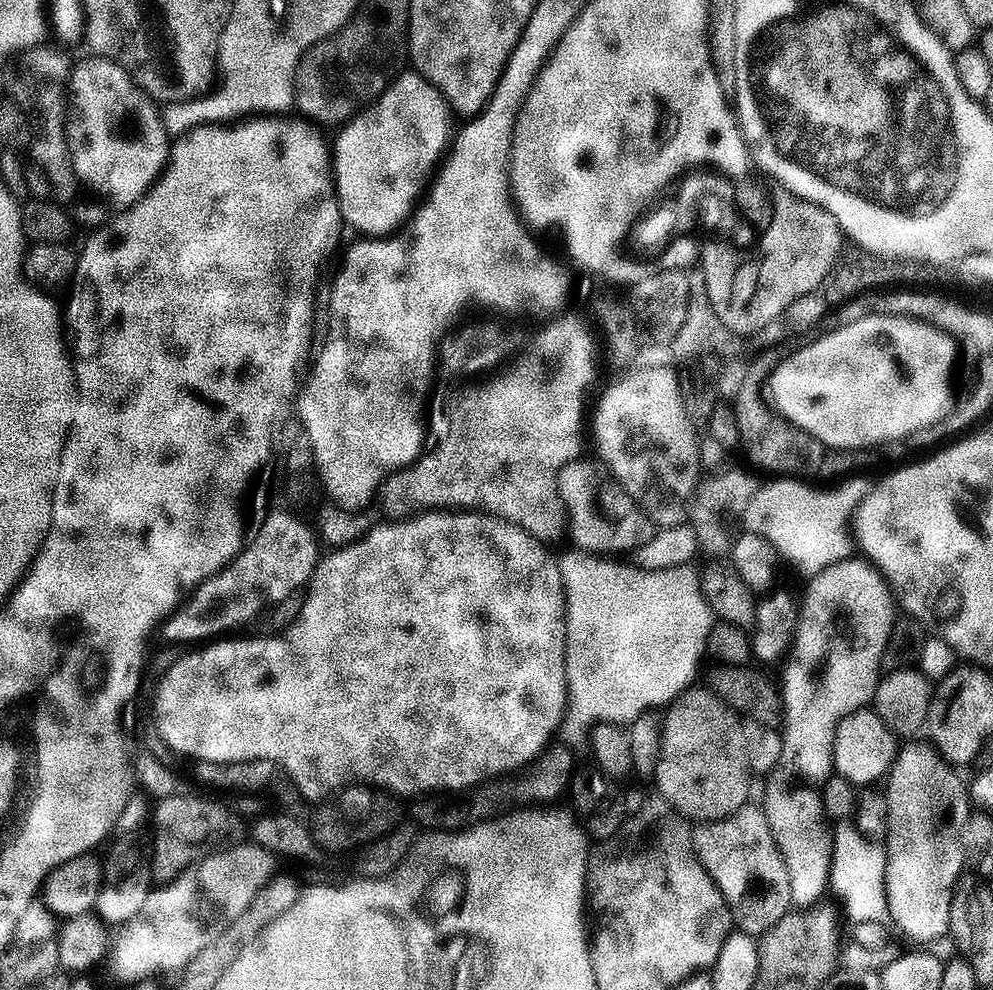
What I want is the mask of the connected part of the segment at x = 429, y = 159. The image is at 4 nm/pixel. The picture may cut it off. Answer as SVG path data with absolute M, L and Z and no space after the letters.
M407 71L365 112L358 113L341 130L336 144L334 140L334 183L343 223L347 227L349 224L350 227L357 228L360 234L368 238L384 238L395 233L413 215L434 169L441 163L450 144L450 109L444 96L419 72Z

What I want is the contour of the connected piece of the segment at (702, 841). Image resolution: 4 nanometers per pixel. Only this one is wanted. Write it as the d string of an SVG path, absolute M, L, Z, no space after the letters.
M747 803L720 820L701 823L692 833L692 845L728 904L739 931L763 934L793 907L786 864L775 845L763 807Z

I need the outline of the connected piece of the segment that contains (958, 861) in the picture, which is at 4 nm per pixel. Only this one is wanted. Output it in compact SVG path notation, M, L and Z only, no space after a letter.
M931 743L908 744L899 749L888 769L886 799L888 801L887 856L885 858L885 896L890 920L912 940L936 940L949 935L948 919L952 891L966 867L963 842L960 840L963 824L970 815L970 792L960 781L955 767L949 764Z

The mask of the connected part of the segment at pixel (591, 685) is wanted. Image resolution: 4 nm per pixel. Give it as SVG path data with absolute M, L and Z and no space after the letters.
M571 550L572 552L559 553L558 563L562 582L564 583L564 617L566 618L566 654L564 665L566 666L566 682L568 683L567 704L564 707L562 721L563 743L568 746L577 746L589 739L590 733L597 724L618 724L627 726L633 720L637 720L641 712L660 710L672 703L685 688L693 683L696 676L696 666L700 662L700 655L705 655L708 647L708 635L714 623L714 617L706 598L700 589L699 571L692 569L691 563L674 565L672 568L662 570L644 570L636 567L634 563L619 564L619 559L605 558L600 554L593 554L583 550Z

